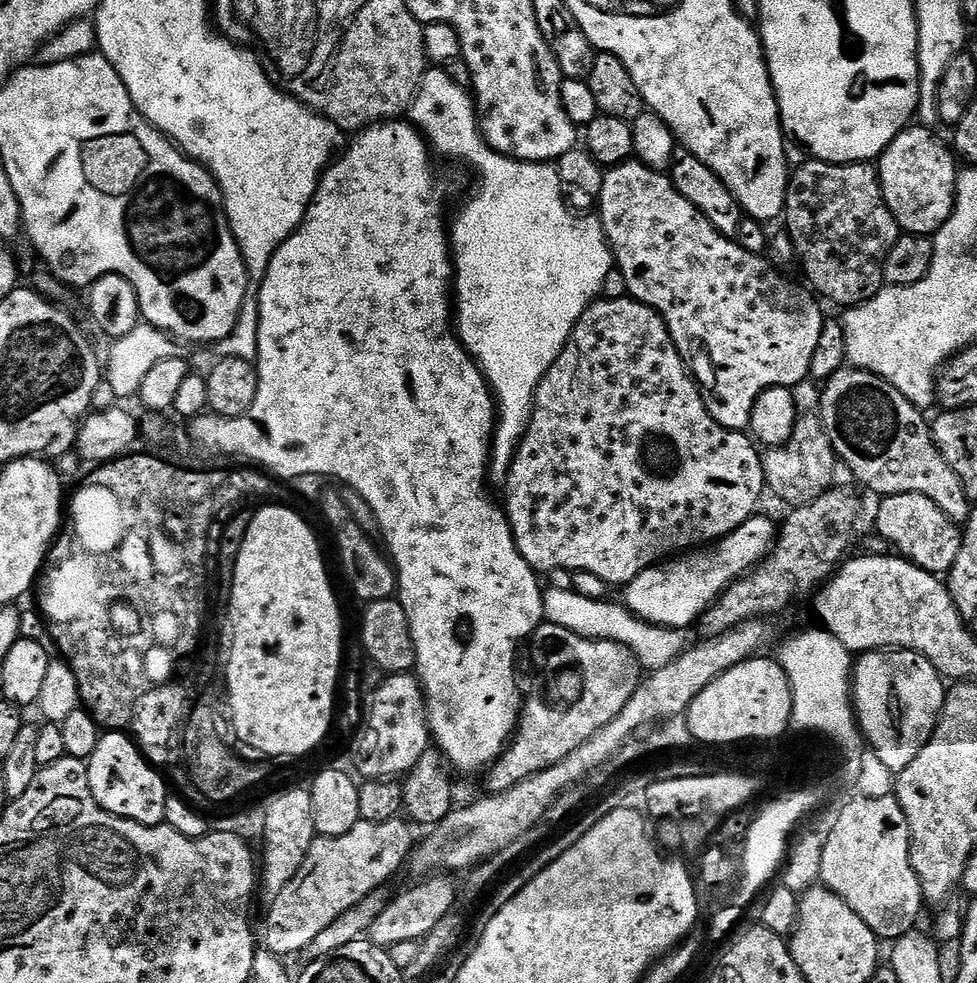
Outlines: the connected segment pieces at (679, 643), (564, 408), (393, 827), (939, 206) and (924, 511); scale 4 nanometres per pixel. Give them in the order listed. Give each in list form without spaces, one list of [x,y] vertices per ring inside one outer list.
[[[571,587],[552,588],[543,593],[544,620],[554,626],[562,626],[562,630],[570,630],[582,638],[591,640],[609,640],[626,646],[640,661],[641,669],[651,674],[662,670],[662,666],[670,666],[674,658],[678,658],[684,649],[693,643],[694,637],[686,628],[663,628],[651,624],[638,617],[624,607],[623,603],[611,604],[608,598],[595,600],[578,594]]]
[[[597,298],[592,305],[578,318],[562,354],[550,366],[542,378],[532,400],[532,417],[512,465],[508,479],[503,481],[504,500],[502,507],[512,527],[512,537],[522,554],[522,558],[537,573],[556,572],[565,568],[568,574],[589,572],[604,580],[605,585],[620,584],[626,586],[642,570],[661,563],[677,554],[711,545],[713,542],[730,535],[735,528],[742,526],[757,511],[756,503],[760,495],[765,495],[764,462],[761,453],[756,453],[757,445],[744,432],[731,432],[724,428],[706,410],[704,393],[700,385],[690,375],[690,369],[676,348],[676,343],[668,332],[666,322],[652,308],[645,304],[625,298],[623,300],[605,300]]]
[[[403,819],[387,820],[386,822],[366,822],[361,820],[354,826],[354,830],[350,830],[350,834],[342,834],[341,836],[321,836],[310,846],[310,854],[306,854],[306,862],[302,862],[302,866],[298,870],[298,874],[294,874],[294,878],[290,882],[290,886],[286,886],[286,890],[282,890],[282,894],[278,894],[278,898],[273,904],[267,905],[268,921],[264,924],[264,940],[262,936],[262,944],[273,952],[273,957],[284,958],[280,956],[297,956],[299,957],[310,946],[310,942],[314,942],[314,938],[318,938],[318,934],[322,934],[322,930],[326,930],[326,926],[330,926],[330,922],[334,922],[334,918],[338,918],[342,914],[346,914],[346,910],[350,910],[358,902],[362,902],[366,897],[373,895],[380,887],[399,870],[400,867],[407,865],[410,860],[410,853],[414,848],[414,839],[412,840],[413,829],[409,827]]]
[[[909,126],[899,132],[890,142],[890,146],[878,160],[880,185],[888,203],[888,209],[894,214],[905,233],[914,236],[931,237],[950,218],[952,208],[956,205],[956,177],[958,175],[958,160],[953,149],[936,137],[937,133],[923,126]]]
[[[894,494],[883,497],[876,508],[876,528],[885,545],[892,544],[897,553],[922,570],[946,574],[958,558],[961,525],[955,524],[930,498],[922,494]]]

